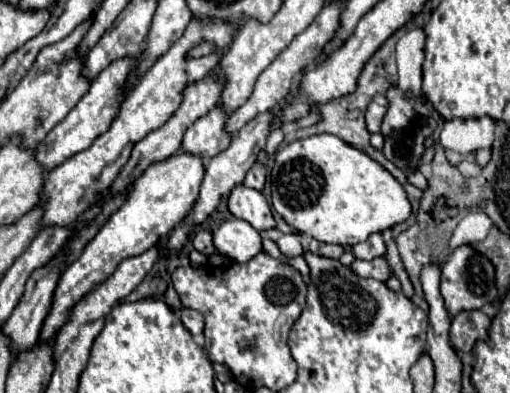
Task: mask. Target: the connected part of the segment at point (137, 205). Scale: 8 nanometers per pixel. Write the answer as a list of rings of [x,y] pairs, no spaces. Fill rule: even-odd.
[[[177,153],[167,161],[147,167],[147,171],[133,183],[131,191],[125,197],[125,203],[105,221],[97,235],[85,245],[79,259],[75,259],[61,273],[53,297],[53,307],[41,329],[41,339],[53,337],[61,329],[63,321],[67,321],[73,305],[99,281],[107,279],[123,259],[139,255],[157,245],[157,241],[165,237],[189,213],[199,195],[203,173],[203,159],[189,153]]]

